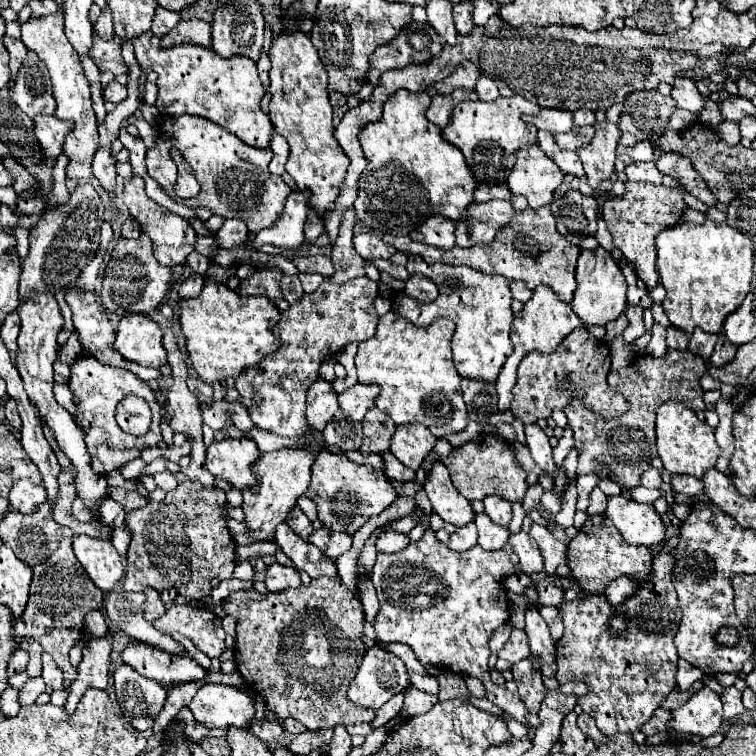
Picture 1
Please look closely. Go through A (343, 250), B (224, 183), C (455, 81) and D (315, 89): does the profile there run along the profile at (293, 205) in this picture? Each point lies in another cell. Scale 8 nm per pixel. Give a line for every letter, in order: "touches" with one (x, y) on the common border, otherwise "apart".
A: apart
B: touches (278, 217)
C: apart
D: touches (307, 198)

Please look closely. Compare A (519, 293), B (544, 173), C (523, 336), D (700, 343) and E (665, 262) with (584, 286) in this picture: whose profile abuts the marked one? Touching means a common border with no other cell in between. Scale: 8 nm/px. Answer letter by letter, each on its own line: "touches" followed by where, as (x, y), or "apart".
A: apart
B: apart
C: touches (575, 313)
D: apart
E: apart

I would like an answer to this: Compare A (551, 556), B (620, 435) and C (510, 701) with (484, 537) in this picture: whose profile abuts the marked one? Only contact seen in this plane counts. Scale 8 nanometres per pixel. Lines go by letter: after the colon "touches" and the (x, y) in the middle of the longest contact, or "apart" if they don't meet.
A: apart
B: apart
C: touches (487, 549)

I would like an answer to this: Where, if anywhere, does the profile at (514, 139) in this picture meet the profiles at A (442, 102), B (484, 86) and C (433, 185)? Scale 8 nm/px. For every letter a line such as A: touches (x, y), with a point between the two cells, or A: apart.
A: touches (450, 117)
B: touches (489, 101)
C: touches (461, 153)

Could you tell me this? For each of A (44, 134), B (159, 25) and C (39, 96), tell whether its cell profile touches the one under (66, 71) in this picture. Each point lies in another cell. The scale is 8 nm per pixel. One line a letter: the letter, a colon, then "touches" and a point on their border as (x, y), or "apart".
A: touches (68, 133)
B: apart
C: touches (49, 77)

